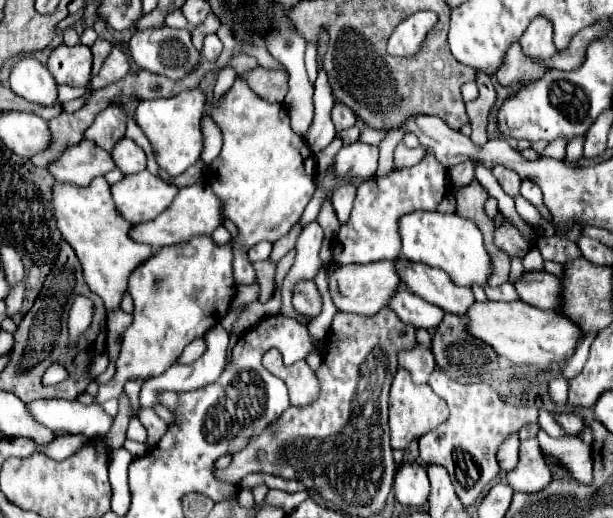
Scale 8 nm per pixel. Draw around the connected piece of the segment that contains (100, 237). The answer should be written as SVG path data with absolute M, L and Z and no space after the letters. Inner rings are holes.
M102 176L94 178L88 186L56 182L52 186L52 208L62 238L74 248L76 256L80 258L88 288L104 300L108 310L118 308L120 298L126 292L130 272L152 254L152 248L148 244L130 240L128 230L132 228L132 224L120 218L120 214L116 212L110 196L110 184Z

